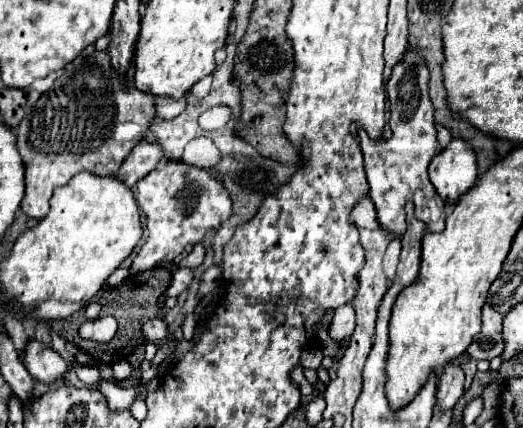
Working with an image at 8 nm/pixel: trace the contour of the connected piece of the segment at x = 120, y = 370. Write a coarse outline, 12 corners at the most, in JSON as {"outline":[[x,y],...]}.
{"outline":[[126,360],[116,362],[114,378],[124,380],[138,370]]}

